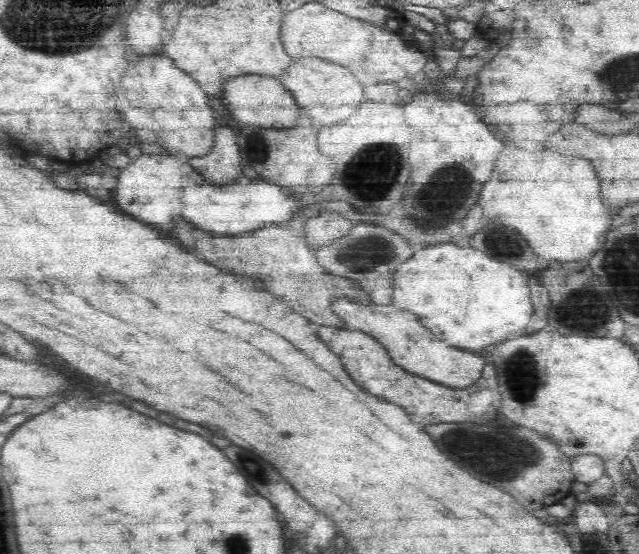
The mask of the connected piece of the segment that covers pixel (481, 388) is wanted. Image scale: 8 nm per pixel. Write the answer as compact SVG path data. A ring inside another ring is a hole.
M321 327L319 335L345 363L345 369L349 375L353 375L355 383L359 383L365 391L371 395L379 395L381 399L389 399L409 411L409 415L415 415L421 425L441 422L461 422L489 421L495 417L497 409L500 409L500 395L498 373L495 360L485 351L483 353L484 361L481 367L481 375L473 381L466 384L465 387L453 387L449 383L439 383L433 379L425 379L425 376L419 377L415 373L407 373L401 366L395 365L385 347L377 343L371 335L363 331L349 331L349 329L337 329L337 327ZM399 367L399 369L397 369ZM365 375L365 377L363 377Z

